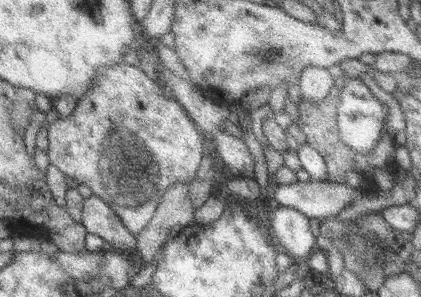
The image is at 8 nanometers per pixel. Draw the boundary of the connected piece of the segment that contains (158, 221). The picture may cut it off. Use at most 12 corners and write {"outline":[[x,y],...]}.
{"outline":[[187,182],[163,193],[153,216],[134,234],[145,267],[159,260],[167,233],[193,224]]}

